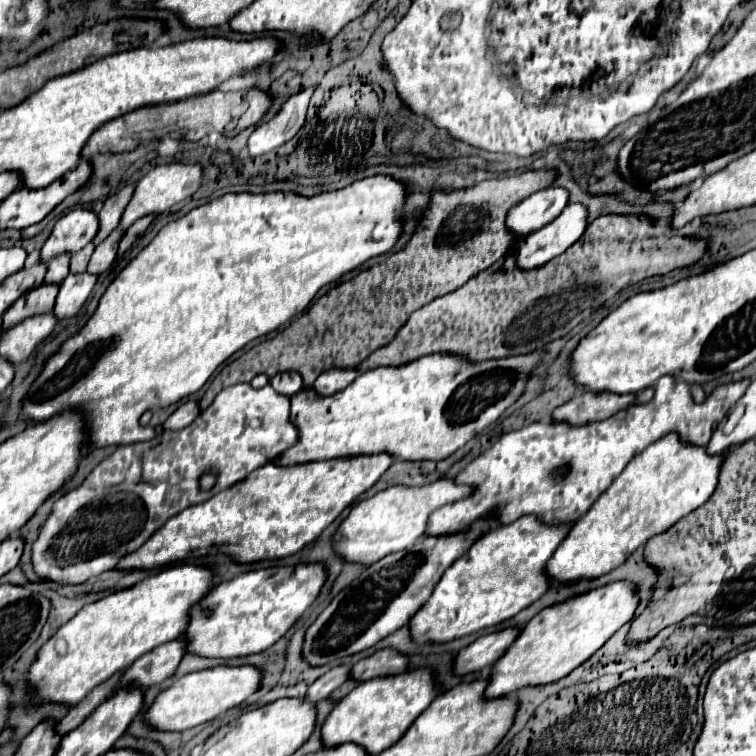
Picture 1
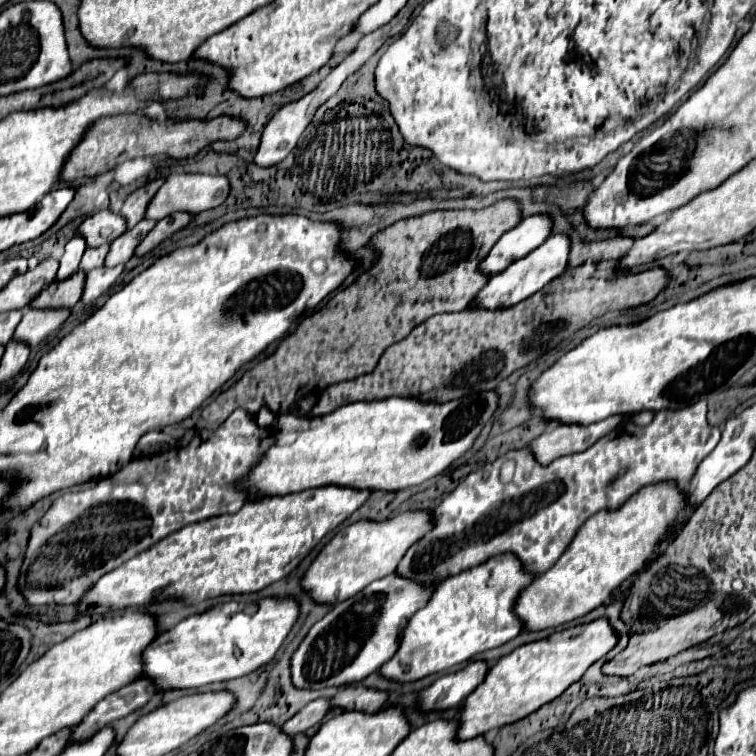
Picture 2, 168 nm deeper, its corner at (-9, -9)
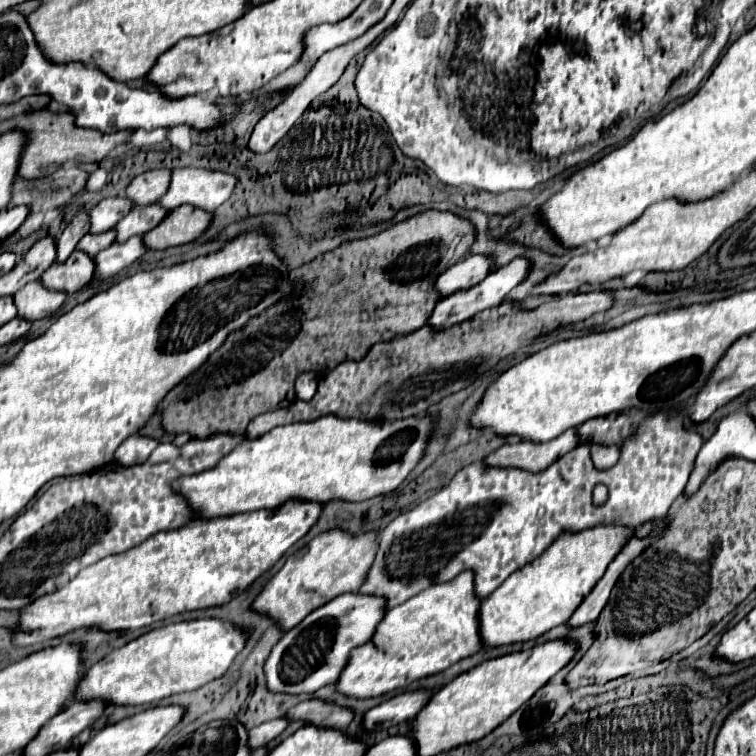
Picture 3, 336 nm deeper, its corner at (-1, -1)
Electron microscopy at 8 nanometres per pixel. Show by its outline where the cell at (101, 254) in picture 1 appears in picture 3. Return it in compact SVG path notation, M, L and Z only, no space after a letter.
M151 203L151 205L137 205L131 209L131 213L127 217L123 217L117 223L117 241L127 241L133 235L139 233L147 233L153 227L157 227L163 217L169 213L169 209L161 207L159 203Z

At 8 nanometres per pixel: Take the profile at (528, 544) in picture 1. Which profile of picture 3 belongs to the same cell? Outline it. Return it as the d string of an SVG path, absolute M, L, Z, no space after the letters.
M463 571L453 581L433 585L433 587L421 591L419 595L411 597L409 601L397 605L395 609L387 611L385 619L381 619L381 623L377 625L373 639L361 647L361 653L359 653L359 647L353 649L353 655L349 657L349 663L345 665L345 671L341 671L341 675L337 679L337 693L345 695L345 697L353 697L353 699L381 697L389 691L403 689L417 679L441 673L447 667L451 667L453 663L477 653L481 649L479 619L477 619L479 605L481 605L481 601L473 593L473 573Z

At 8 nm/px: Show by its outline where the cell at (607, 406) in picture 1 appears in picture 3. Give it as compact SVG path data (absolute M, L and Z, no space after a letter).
M575 429L565 431L553 441L547 443L529 443L529 441L513 441L503 443L497 451L485 457L485 463L489 467L521 467L523 471L541 471L549 467L549 463L555 463L561 455L577 447L577 435Z

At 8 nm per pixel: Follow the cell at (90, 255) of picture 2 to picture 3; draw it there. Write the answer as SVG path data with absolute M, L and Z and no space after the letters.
M109 229L105 233L87 233L79 243L77 243L77 249L79 251L85 251L89 253L91 257L95 257L101 249L109 247L113 241L115 241L115 229Z

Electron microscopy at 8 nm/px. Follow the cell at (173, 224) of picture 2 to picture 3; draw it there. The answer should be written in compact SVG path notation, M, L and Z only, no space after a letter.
M181 205L171 211L163 223L159 223L153 231L145 233L145 245L149 249L169 249L179 247L191 241L197 241L211 225L213 213L203 211L199 207Z

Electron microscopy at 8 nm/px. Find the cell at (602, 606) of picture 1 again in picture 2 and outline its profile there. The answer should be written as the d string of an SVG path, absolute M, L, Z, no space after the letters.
M607 617L595 619L593 623L575 625L553 633L547 639L531 641L509 655L501 657L497 665L489 669L485 681L465 699L461 713L459 739L471 739L483 735L495 727L503 727L517 719L523 719L541 705L557 699L567 687L571 687L583 673L601 657L605 657L619 641L617 631L611 627Z

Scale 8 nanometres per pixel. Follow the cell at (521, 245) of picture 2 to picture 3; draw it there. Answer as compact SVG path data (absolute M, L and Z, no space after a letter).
M473 255L473 257L467 257L465 261L455 263L453 267L449 267L445 273L437 277L437 293L445 297L453 291L471 287L473 283L481 283L481 279L489 275L491 265L493 265L493 259L485 255Z

